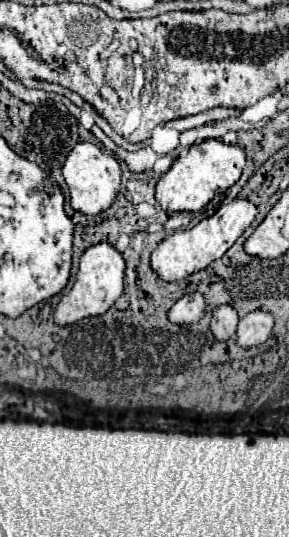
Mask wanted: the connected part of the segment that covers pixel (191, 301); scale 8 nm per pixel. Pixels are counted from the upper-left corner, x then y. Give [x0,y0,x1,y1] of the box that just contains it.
[168,293,206,323]

